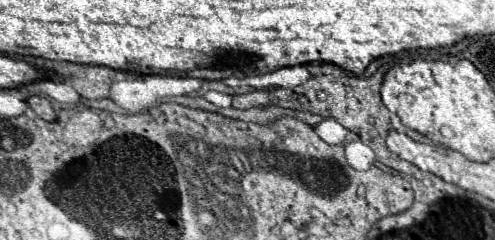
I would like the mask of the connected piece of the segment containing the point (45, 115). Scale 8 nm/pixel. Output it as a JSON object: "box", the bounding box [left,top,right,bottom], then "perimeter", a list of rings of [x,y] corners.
{"box":[28,95,56,121],"perimeter":[[[32,95],[32,97],[28,99],[28,105],[30,105],[32,111],[34,111],[38,117],[42,117],[42,119],[46,119],[46,121],[54,121],[54,119],[56,119],[56,113],[54,113],[54,109],[52,109],[52,105],[50,105],[48,99],[38,97],[38,95]]]}

